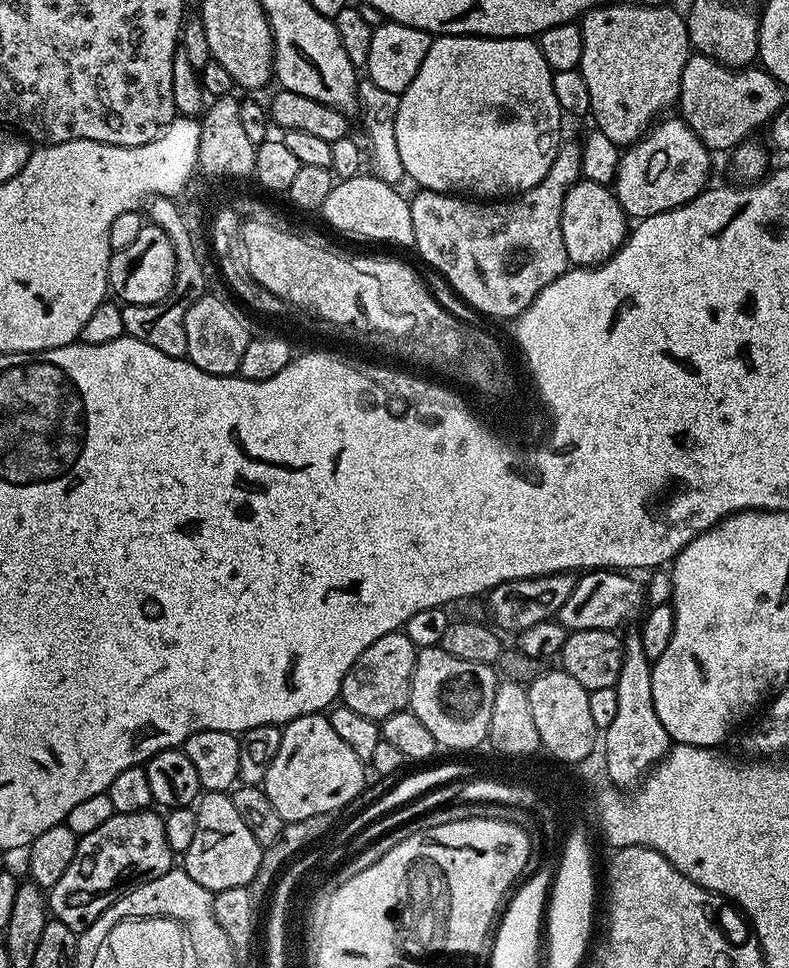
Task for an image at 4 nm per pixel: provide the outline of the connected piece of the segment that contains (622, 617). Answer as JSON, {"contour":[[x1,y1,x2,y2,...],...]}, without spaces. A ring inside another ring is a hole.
{"contour":[[597,570,595,572,583,573,577,579,574,590,570,590,570,598,562,602,558,613,558,622,567,628,569,632,581,632,582,630,620,630,627,620,632,620,641,615,644,604,644,592,640,589,640,584,636,580,631,580,631,575,625,574,620,570]]}

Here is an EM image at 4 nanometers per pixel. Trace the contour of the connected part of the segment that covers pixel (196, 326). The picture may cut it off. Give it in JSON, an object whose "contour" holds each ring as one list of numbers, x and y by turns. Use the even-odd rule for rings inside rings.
{"contour":[[205,294,186,310,184,319,186,330,187,359,191,360,198,370,211,376,235,376,240,371,242,354,250,339,250,331,244,320,224,300]]}

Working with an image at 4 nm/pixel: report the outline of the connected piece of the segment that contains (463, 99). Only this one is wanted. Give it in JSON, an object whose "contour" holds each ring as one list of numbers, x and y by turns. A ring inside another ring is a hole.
{"contour":[[436,36,430,50,426,50,426,58,418,74,414,74,414,82,399,93,400,105,398,118,394,126,394,134,398,138,398,158,402,158,405,177,413,180,417,189,425,192,446,192,449,194,467,194,472,198,512,198,522,192,529,192,550,170,556,152,560,149,560,119,562,113,558,106,558,98,554,98,554,82,552,68,542,58,542,50,535,39,523,36]]}

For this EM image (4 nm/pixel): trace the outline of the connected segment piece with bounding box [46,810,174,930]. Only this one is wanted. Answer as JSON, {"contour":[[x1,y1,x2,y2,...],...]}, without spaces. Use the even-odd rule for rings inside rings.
{"contour":[[149,810,147,812,117,812,113,814,110,818,106,818,106,822,102,822,102,826,98,826,98,830,90,830,90,834,79,837,76,841,76,853,74,858,70,862,70,866,66,866,66,874,62,874,62,878,58,878,58,882,51,890,47,893,46,904,50,909,51,915,57,920,61,920,67,928,73,930,83,930,97,920,98,917,102,915,109,906,115,901,119,900,125,892,136,887,137,884,145,884,150,882,154,878,158,878,162,874,171,872,174,867,174,853,170,850,170,846,166,842,166,832,164,830,163,819,158,815,155,816,155,811]]}

